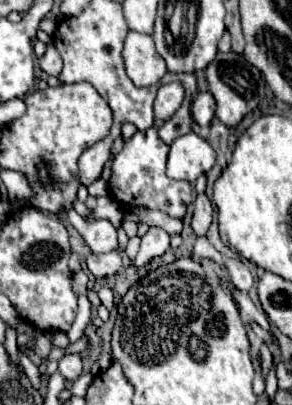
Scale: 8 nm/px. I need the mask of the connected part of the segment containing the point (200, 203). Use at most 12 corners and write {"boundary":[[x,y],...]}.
{"boundary":[[205,194],[195,200],[193,230],[203,236],[211,224],[213,206]]}

